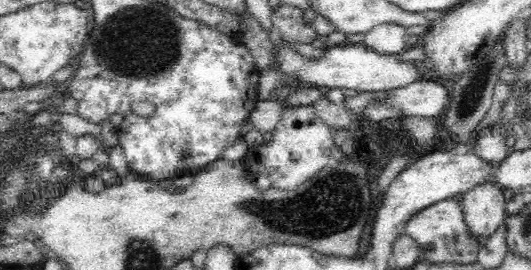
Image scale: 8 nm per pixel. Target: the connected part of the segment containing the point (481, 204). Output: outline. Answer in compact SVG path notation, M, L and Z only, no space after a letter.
M484 182L463 195L463 218L468 234L482 246L504 224L507 202L501 186Z

